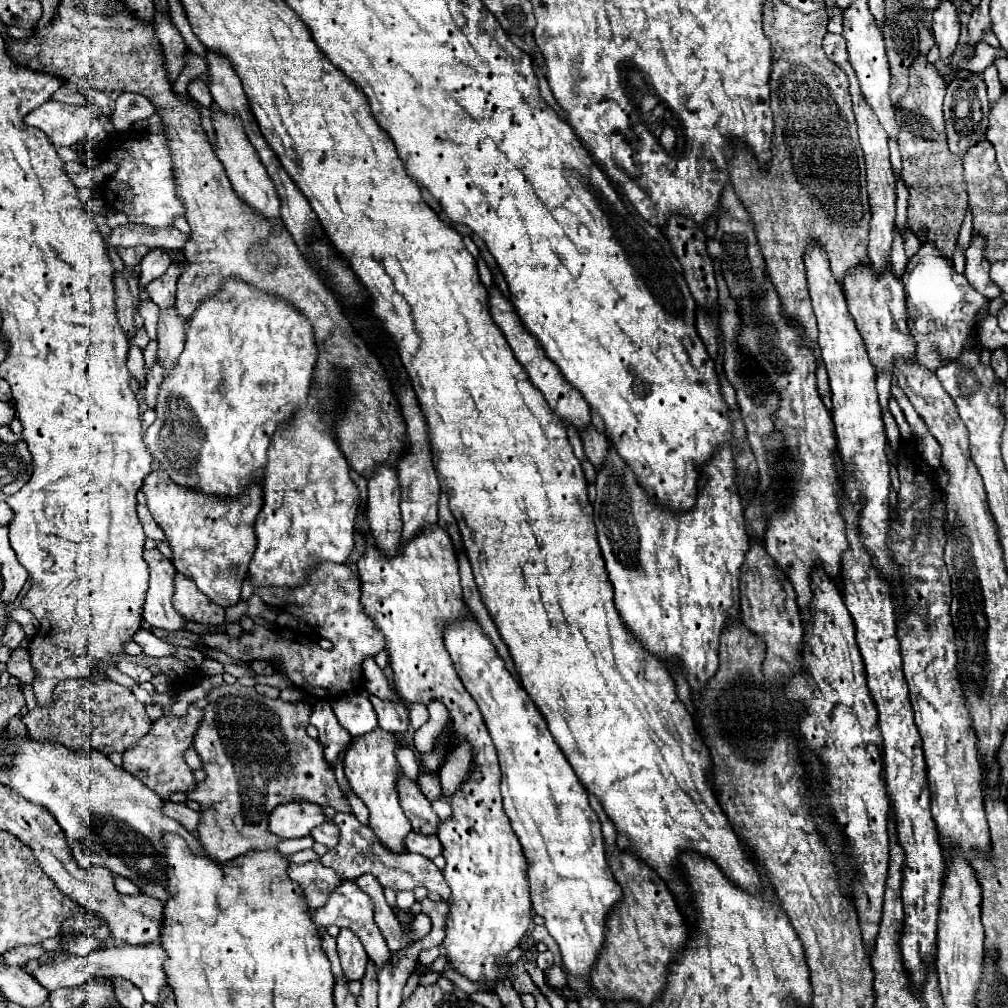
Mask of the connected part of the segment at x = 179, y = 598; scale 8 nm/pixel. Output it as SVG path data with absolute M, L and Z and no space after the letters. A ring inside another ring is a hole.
M177 572L175 576L175 596L173 596L173 604L175 608L193 622L205 624L205 626L221 626L225 616L223 616L223 608L219 604L215 604L209 596L205 596L195 582L191 582L185 574Z

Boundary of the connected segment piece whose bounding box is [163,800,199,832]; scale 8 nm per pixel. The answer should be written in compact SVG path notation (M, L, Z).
M167 800L163 804L163 812L169 818L175 818L181 826L185 826L189 832L197 832L197 824L199 824L199 812L187 808L185 804L175 804L171 800Z

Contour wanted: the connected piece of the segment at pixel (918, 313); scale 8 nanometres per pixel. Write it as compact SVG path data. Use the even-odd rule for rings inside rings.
M925 242L921 250L909 258L901 280L907 294L907 328L915 340L915 358L929 370L937 370L959 356L963 342L971 340L979 308L987 308L989 302L967 284L965 274L955 272L953 264L941 256L933 242Z

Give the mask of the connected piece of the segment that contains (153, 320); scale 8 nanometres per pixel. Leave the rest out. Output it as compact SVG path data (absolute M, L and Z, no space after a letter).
M151 300L147 302L140 302L138 307L139 314L141 314L141 318L143 318L143 322L145 322L145 330L147 330L147 334L151 336L151 338L155 338L157 334L157 316L159 316L159 306L152 302Z

